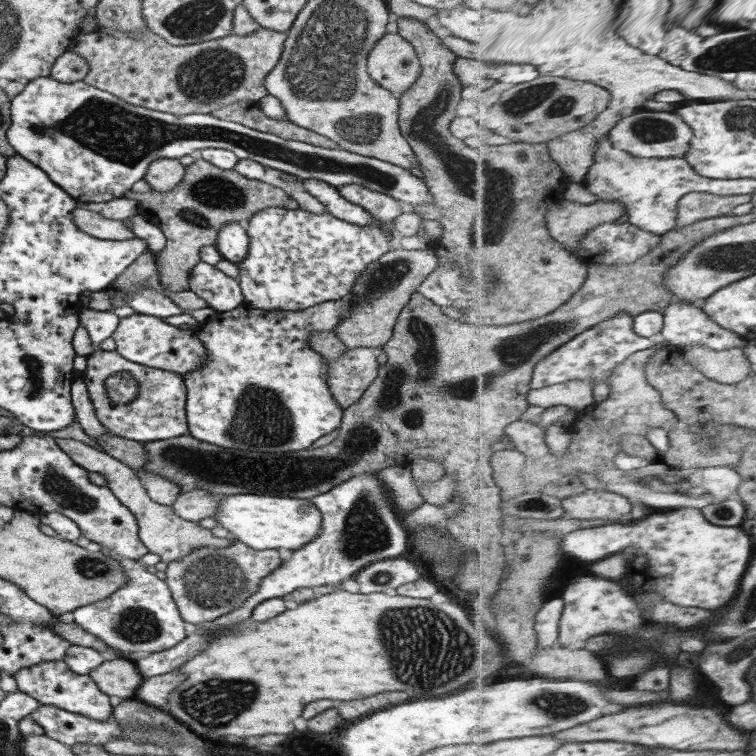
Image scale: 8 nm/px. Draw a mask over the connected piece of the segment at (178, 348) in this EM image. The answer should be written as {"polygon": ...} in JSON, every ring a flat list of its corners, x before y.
{"polygon":[[133,313,119,318,119,322,117,322,115,330,110,333,110,337,116,346,114,350,125,360,141,366,149,366,149,368,175,372,181,377,201,368,205,362,205,347,195,337,194,331,178,329,155,316]]}

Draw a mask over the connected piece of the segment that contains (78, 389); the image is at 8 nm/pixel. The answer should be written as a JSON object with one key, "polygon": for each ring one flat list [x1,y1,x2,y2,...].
{"polygon":[[80,376,71,383,70,396,73,411,83,432,90,438,99,437,101,433,105,433,107,430,95,418,95,413,93,413,93,408,89,403,87,386,85,386]]}

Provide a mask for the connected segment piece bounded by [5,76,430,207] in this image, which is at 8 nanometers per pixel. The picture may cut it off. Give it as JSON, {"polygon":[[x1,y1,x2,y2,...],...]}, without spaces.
{"polygon":[[49,76,26,81,23,90,10,99,9,118,11,124,5,131,5,139,15,155,42,171,60,190,81,203,95,204,121,199,123,194,130,191,133,182,144,177,148,165,155,160,179,159,186,155,195,155,199,149,215,148,229,150,238,160,248,159,263,167,281,171,287,176,315,178,335,188,345,184,358,184,369,191,382,193,413,207,430,204,430,193,427,193,425,182,397,166,352,154,343,149,320,148,305,142,283,140,273,134,257,132,236,122,219,120,209,113,179,116,133,106,83,81,57,82]]}

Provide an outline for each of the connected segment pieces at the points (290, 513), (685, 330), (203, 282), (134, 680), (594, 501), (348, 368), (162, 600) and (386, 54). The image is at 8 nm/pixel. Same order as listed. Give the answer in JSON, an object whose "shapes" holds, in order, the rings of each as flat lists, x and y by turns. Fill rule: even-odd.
{"shapes":[[[232,494,222,495,219,497,219,505,217,511,212,516,221,528,225,528,229,532,230,538,243,542,245,546,249,546,253,550,267,550,286,548,295,550,315,538,321,527,321,514,319,510,313,506,310,499,303,498,279,498,276,496,263,496,260,494]],[[671,302,669,306,663,310,664,327,660,332,660,339,669,342,671,345,685,346,709,346,717,352,725,350,733,350,735,348,744,348,747,346,745,339,740,334,723,328,715,320,711,320,711,316,703,310,699,303,696,302]],[[199,262,187,280,189,290,206,302,215,312,233,310,244,302,239,284,233,277,227,277,215,267]],[[121,657,103,661,87,676,103,694,122,699,133,698,135,689,143,680,136,672,132,659]],[[592,489,585,494,565,497,563,508,565,518,579,520,599,518,615,521,627,516,633,510,633,505,625,496,609,491,603,491,601,494,601,489]],[[367,347,347,349,337,359,325,363,329,394,342,412,358,402,379,369,373,350]],[[95,544,92,548,117,560,127,579,108,597,71,611,76,626,96,637,109,649,131,655,162,652,186,638,189,628,181,621,164,580,145,571,136,560,119,556,107,547]],[[385,33,369,50,366,56,366,71,371,80,379,83,379,86,385,90,391,91,391,95,395,98,399,98,407,87,413,85,413,81,417,79,421,71,421,66,419,66,413,46,407,40,403,40,398,33]]]}

